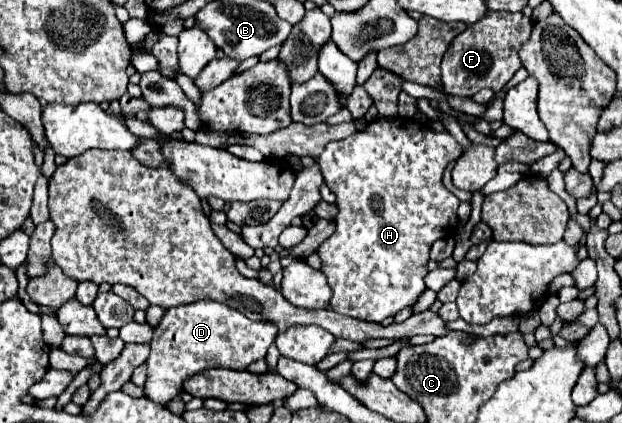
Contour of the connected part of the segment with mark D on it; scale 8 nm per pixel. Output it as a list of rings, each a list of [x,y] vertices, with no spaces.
[[[200,301],[170,307],[162,321],[154,327],[152,351],[146,359],[148,377],[144,383],[146,399],[156,405],[166,405],[184,391],[184,381],[208,369],[226,367],[244,371],[258,359],[266,357],[268,347],[276,339],[276,327],[270,323],[254,323],[236,309],[216,301]]]

